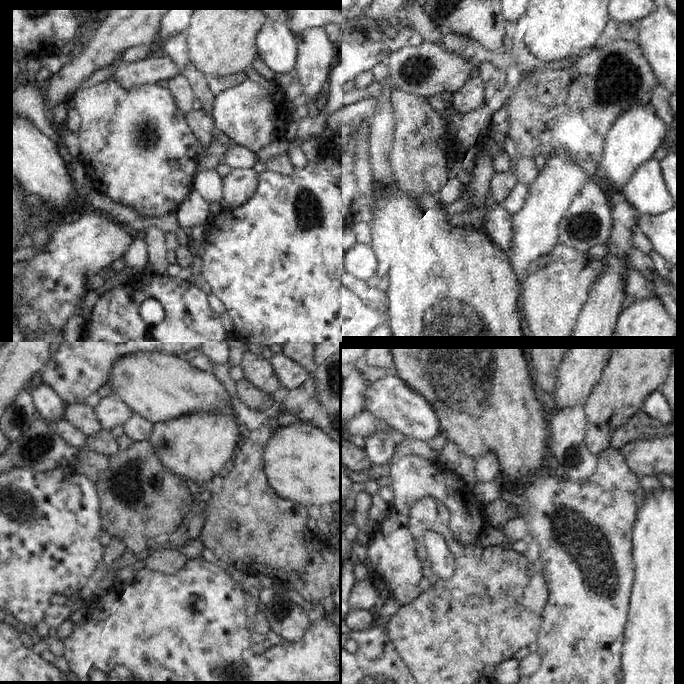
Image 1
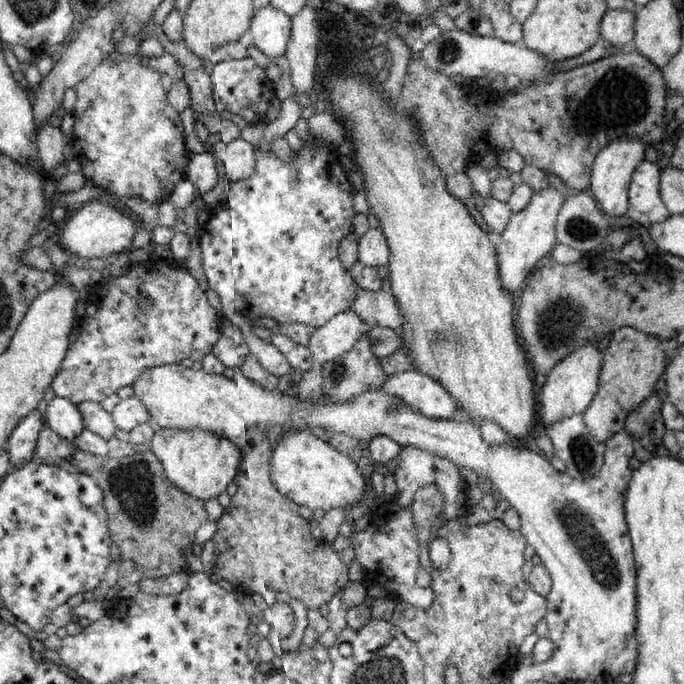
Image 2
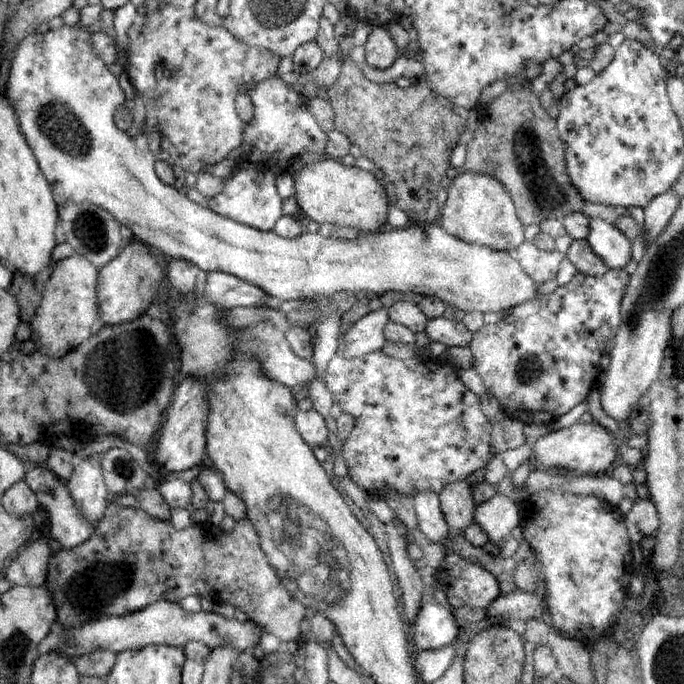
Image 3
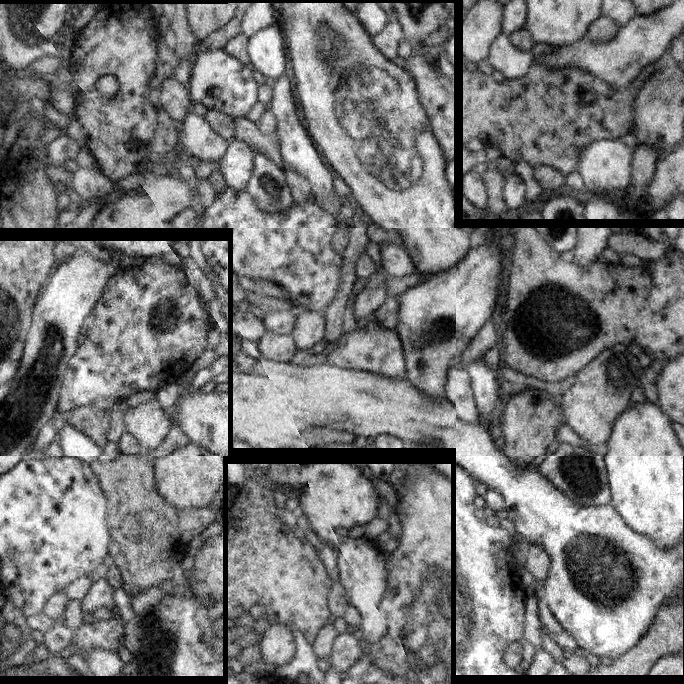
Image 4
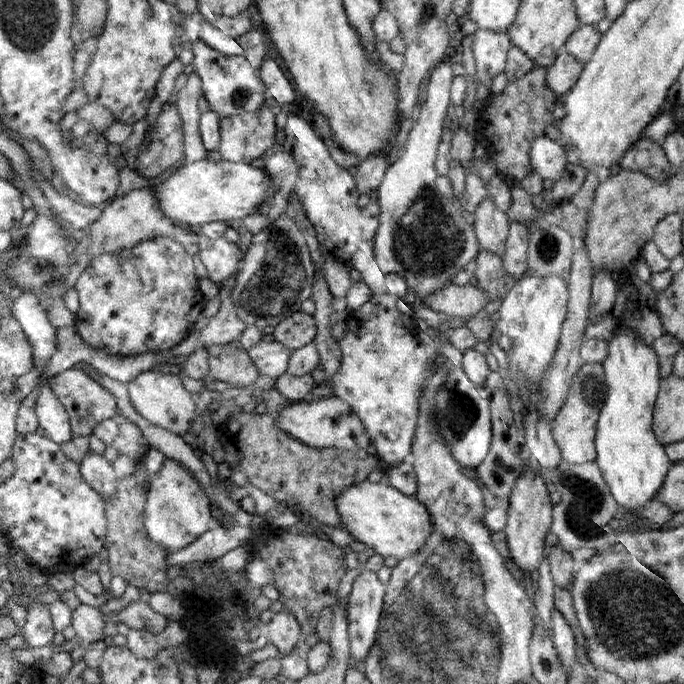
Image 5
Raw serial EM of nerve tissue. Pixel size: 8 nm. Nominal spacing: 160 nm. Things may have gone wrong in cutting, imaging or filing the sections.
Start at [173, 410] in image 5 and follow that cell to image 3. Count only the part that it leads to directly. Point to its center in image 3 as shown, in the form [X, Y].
[539, 265]

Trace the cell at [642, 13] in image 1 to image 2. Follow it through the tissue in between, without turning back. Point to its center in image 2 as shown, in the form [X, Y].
[619, 28]

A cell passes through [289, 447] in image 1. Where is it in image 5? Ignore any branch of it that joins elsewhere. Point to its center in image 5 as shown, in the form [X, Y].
[390, 523]

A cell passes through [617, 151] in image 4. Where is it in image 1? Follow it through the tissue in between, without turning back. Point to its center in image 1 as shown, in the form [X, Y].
[646, 191]

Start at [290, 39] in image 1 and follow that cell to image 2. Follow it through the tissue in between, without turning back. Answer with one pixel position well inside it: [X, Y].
[272, 29]

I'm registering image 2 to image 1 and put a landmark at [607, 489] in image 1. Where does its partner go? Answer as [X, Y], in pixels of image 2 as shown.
[611, 481]

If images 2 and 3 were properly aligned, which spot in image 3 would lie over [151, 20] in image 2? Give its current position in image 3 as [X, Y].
[561, 656]

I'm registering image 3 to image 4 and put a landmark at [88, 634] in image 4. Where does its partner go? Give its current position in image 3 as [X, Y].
[571, 31]

